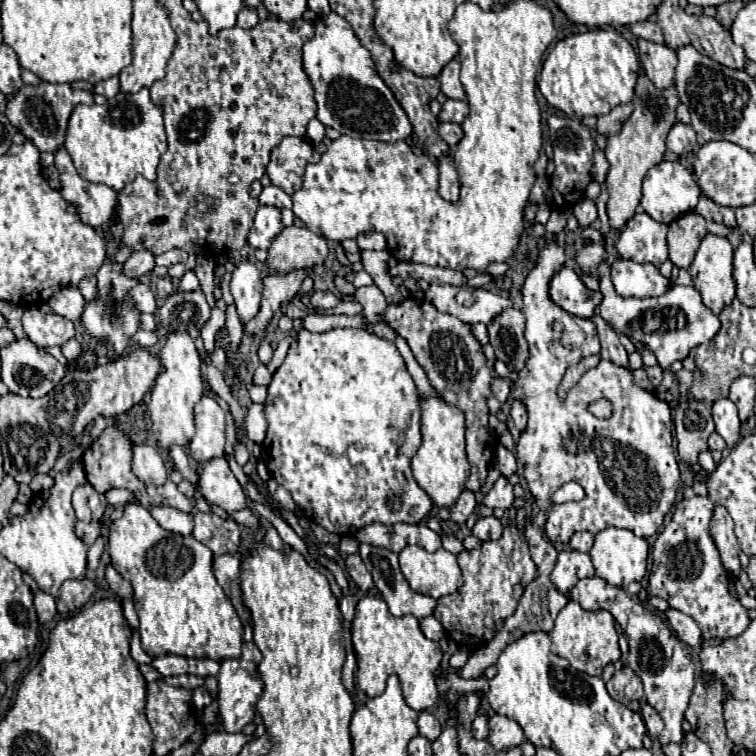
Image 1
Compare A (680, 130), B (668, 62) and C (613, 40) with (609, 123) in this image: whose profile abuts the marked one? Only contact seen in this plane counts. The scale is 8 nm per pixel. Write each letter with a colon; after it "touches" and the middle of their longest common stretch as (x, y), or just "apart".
A: apart
B: apart
C: touches (614, 107)

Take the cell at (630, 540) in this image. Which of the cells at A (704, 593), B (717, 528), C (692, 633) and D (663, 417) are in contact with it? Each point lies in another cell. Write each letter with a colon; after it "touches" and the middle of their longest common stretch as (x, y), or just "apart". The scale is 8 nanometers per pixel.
A: touches (649, 562)
B: apart
C: apart
D: touches (623, 528)

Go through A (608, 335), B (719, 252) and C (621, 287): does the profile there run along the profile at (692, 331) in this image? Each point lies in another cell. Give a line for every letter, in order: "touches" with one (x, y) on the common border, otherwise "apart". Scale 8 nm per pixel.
A: touches (608, 322)
B: touches (702, 300)
C: touches (633, 297)

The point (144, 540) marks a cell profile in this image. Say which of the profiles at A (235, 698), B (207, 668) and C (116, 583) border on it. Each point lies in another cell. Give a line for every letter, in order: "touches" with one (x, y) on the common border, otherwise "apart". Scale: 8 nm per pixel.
A: touches (234, 658)
B: touches (210, 658)
C: touches (123, 577)

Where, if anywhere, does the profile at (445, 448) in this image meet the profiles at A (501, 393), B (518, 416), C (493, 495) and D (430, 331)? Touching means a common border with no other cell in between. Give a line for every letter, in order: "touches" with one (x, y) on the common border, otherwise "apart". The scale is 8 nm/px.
A: apart
B: apart
C: apart
D: touches (464, 434)

